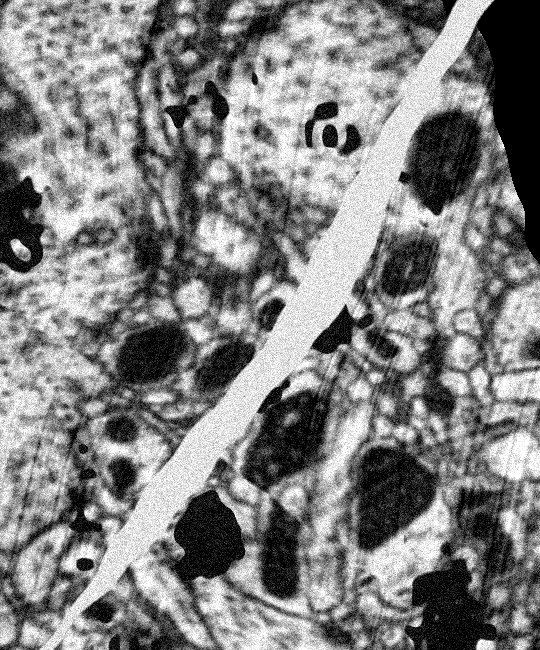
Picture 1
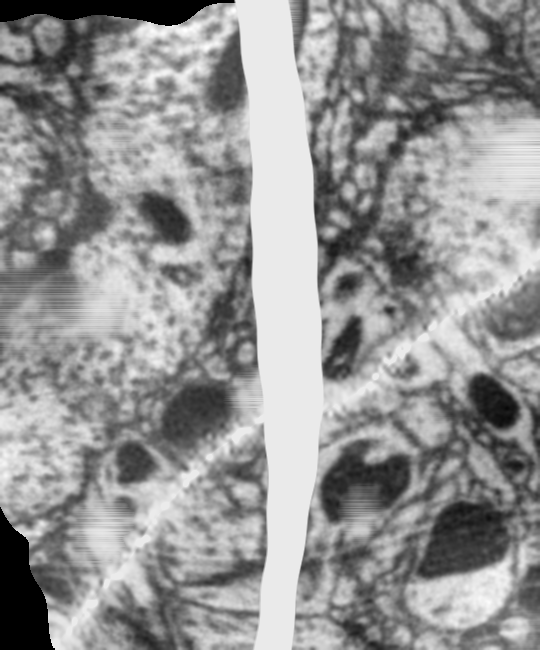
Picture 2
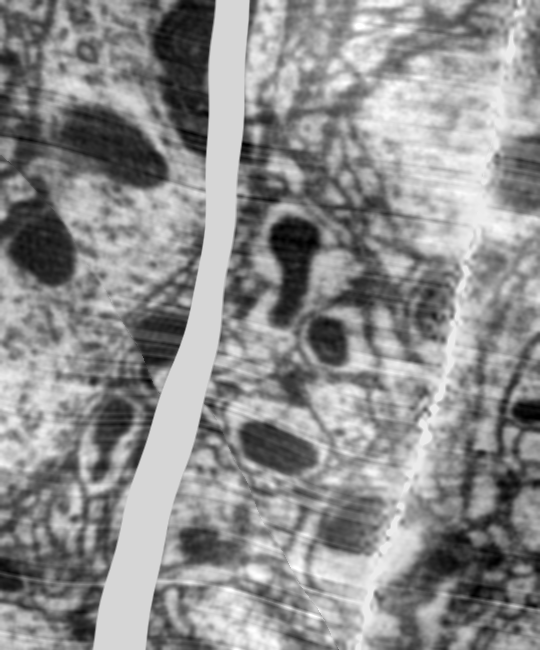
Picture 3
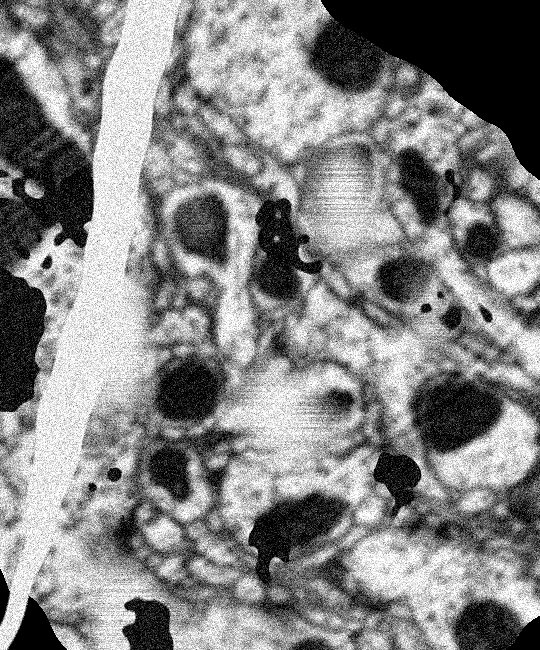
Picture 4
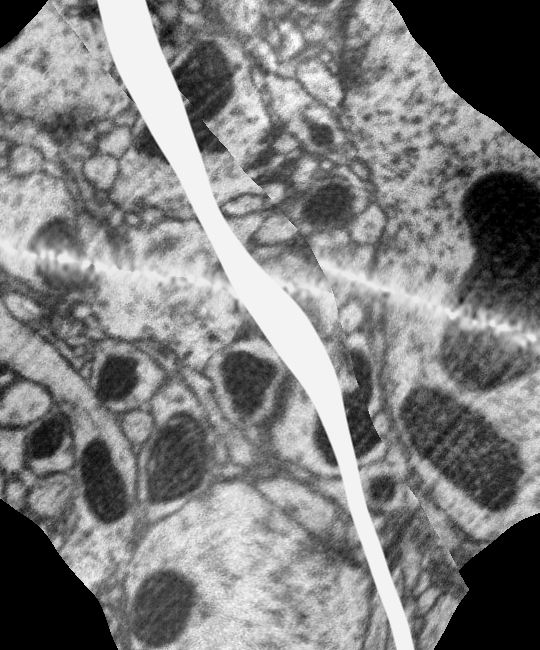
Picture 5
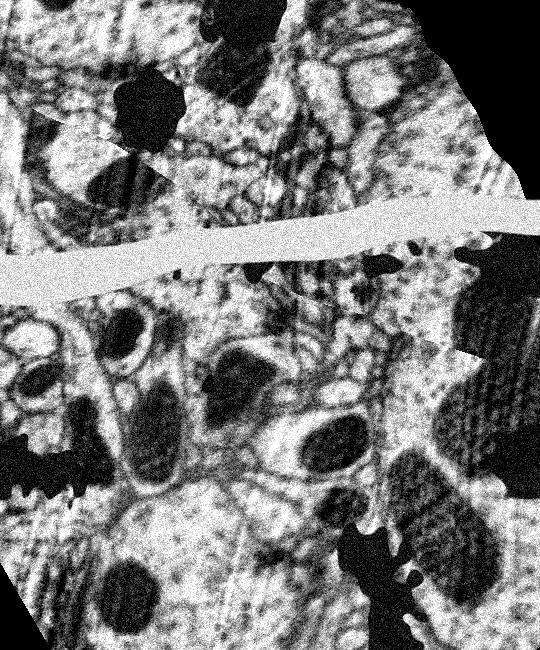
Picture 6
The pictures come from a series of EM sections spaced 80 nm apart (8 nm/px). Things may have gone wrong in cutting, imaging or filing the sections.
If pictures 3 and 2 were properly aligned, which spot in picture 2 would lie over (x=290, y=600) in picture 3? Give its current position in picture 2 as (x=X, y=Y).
(x=375, y=618)

